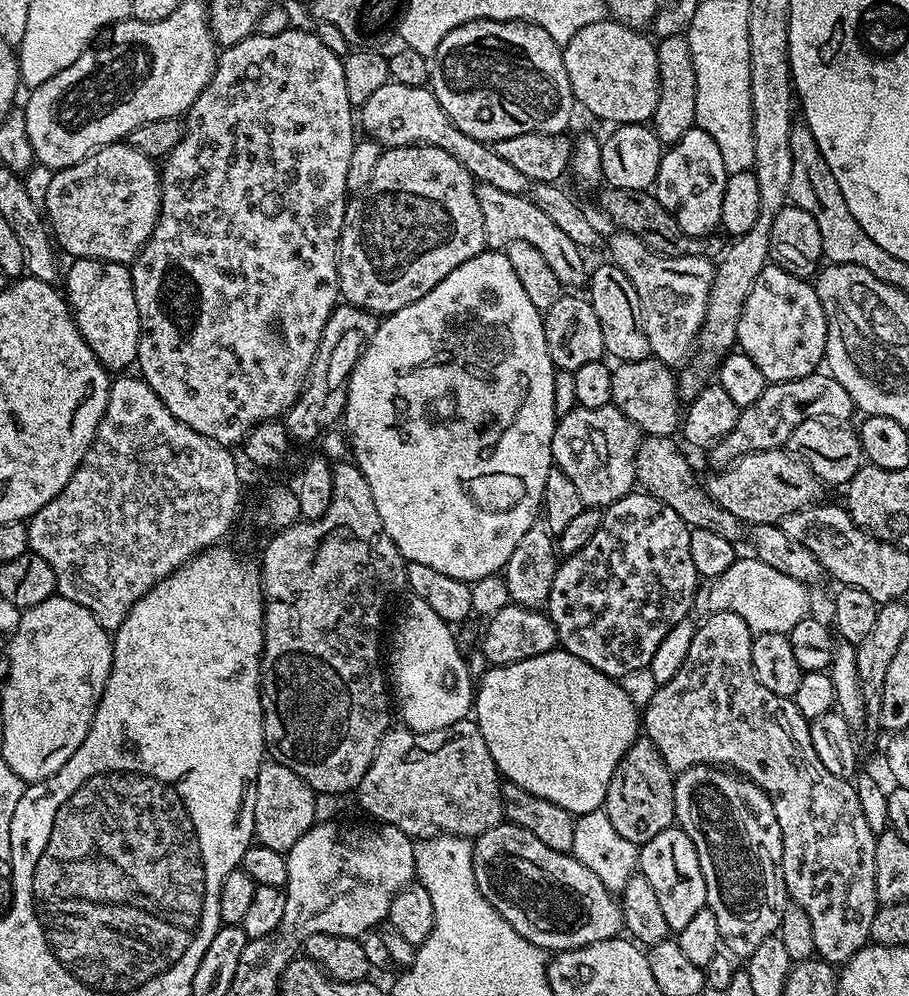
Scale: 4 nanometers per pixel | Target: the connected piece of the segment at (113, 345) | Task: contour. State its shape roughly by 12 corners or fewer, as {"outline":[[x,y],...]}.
{"outline":[[76,258],[66,299],[109,373],[136,364],[131,271]]}

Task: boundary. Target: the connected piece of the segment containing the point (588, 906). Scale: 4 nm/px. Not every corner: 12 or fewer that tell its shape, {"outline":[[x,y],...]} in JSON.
{"outline":[[501,822],[475,837],[482,898],[549,953],[624,932],[572,854]]}

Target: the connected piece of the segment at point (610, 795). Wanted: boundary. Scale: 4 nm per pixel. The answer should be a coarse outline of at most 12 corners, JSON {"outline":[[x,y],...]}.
{"outline":[[638,738],[603,812],[637,846],[673,827],[674,773]]}

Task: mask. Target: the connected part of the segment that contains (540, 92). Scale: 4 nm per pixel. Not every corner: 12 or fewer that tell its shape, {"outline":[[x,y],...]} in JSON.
{"outline":[[475,20],[430,57],[442,110],[475,140],[569,131],[561,45]]}

